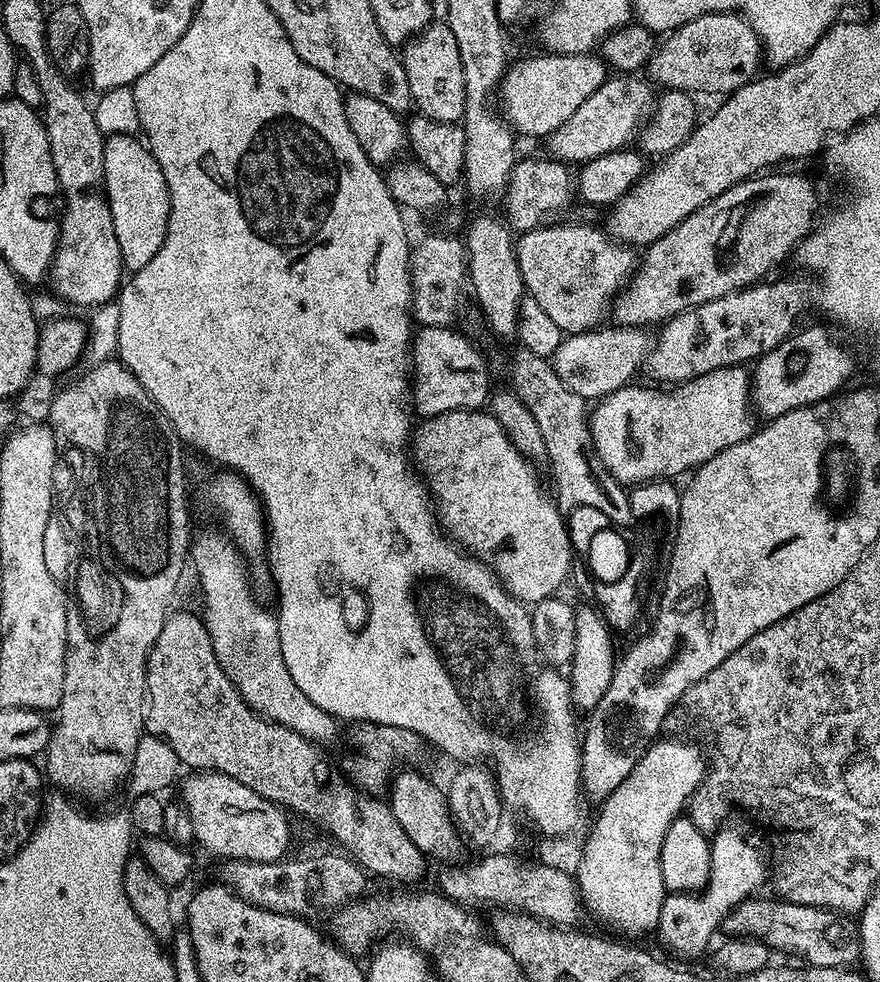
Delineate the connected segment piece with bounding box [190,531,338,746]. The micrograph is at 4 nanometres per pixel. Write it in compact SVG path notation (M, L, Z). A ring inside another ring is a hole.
M204 532L191 541L190 564L200 575L200 588L208 607L208 613L203 613L202 619L218 662L254 711L302 734L317 746L325 746L336 736L336 717L314 706L314 702L294 686L294 678L290 678L290 670L286 670L282 658L279 619L256 601L252 593L252 576L248 573L249 561L227 535L217 532Z

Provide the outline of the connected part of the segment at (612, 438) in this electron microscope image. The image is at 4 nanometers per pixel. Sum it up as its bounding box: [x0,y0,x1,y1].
[590,366,758,486]

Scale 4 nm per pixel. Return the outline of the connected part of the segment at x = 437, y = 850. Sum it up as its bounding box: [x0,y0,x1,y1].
[390,770,462,862]

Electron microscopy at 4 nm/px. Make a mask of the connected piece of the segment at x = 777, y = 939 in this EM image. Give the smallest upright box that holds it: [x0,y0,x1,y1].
[722,896,860,966]

